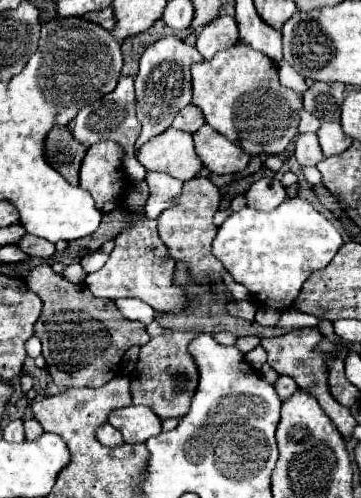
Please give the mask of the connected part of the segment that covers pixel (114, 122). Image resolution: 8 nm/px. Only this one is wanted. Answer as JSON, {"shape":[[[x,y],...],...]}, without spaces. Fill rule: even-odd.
{"shape":[[[122,76],[118,80],[118,86],[114,92],[106,94],[104,98],[96,100],[94,104],[82,108],[78,112],[78,116],[74,118],[72,122],[72,136],[82,142],[84,146],[92,146],[96,142],[102,142],[102,140],[114,140],[118,142],[124,150],[126,150],[126,156],[124,156],[124,170],[126,174],[130,176],[130,180],[134,182],[142,182],[144,176],[146,176],[146,168],[136,160],[134,156],[134,142],[140,134],[140,122],[136,118],[136,98],[134,98],[134,78],[132,76]]]}

